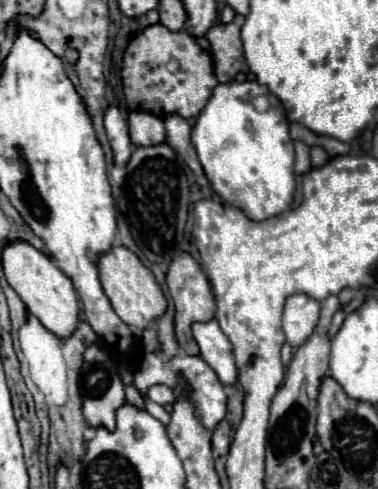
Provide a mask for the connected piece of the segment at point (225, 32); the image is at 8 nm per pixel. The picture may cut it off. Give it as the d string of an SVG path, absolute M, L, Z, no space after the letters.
M236 16L230 24L224 24L222 30L220 24L214 24L206 34L206 40L212 46L214 72L218 82L230 82L238 72L248 72L240 40L242 24L244 16Z

